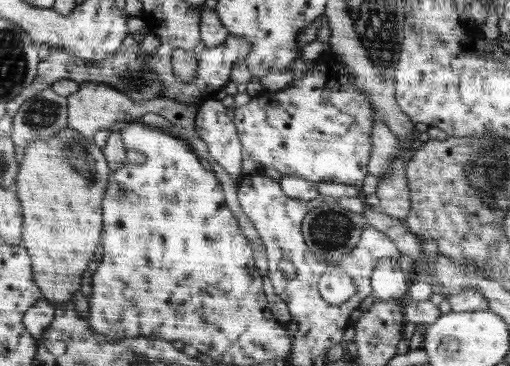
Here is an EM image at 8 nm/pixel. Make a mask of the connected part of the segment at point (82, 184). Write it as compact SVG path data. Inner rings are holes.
M62 128L58 134L54 134L47 142L42 140L36 140L32 142L28 148L24 151L24 156L19 164L19 171L17 172L16 191L20 203L23 208L23 231L22 231L22 245L27 247L31 258L33 259L33 270L35 270L35 281L38 283L40 290L43 290L44 298L47 302L56 304L60 302L68 302L73 300L74 293L78 293L82 288L82 275L88 269L90 260L98 248L98 242L100 242L100 234L102 234L102 196L106 193L106 184L108 184L108 176L110 176L110 170L106 166L106 160L104 156L100 154L98 148L98 156L92 156L94 152L90 150L90 146L96 145L94 140L84 140L74 128Z

